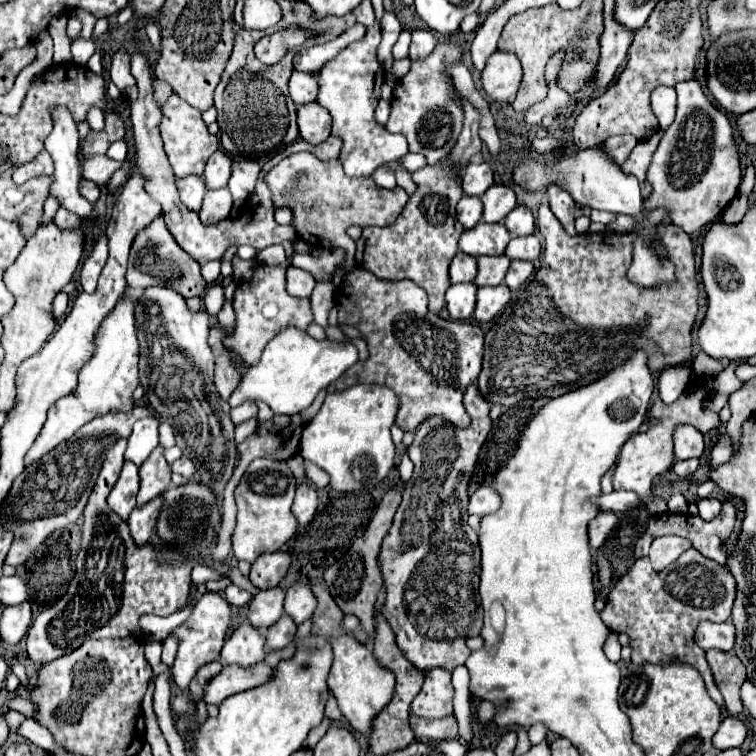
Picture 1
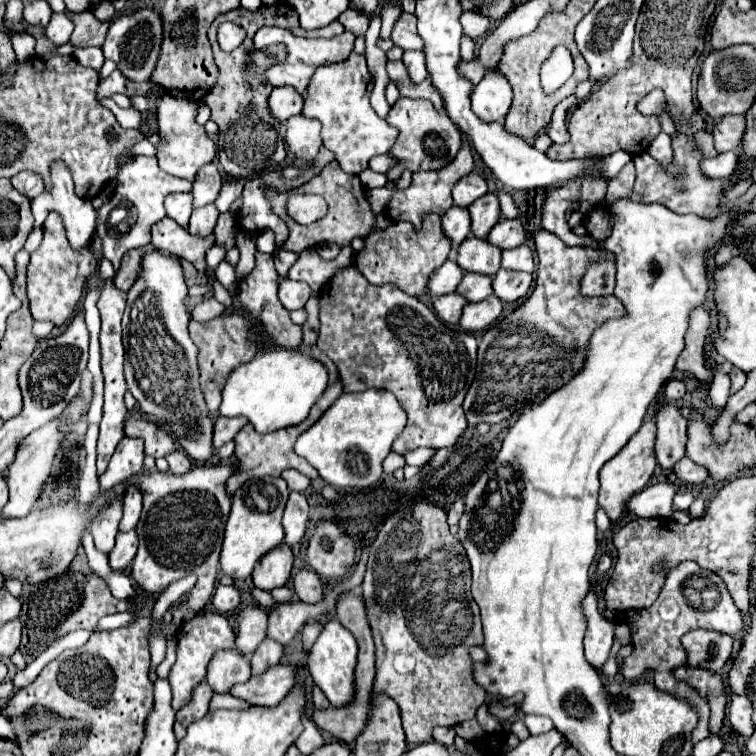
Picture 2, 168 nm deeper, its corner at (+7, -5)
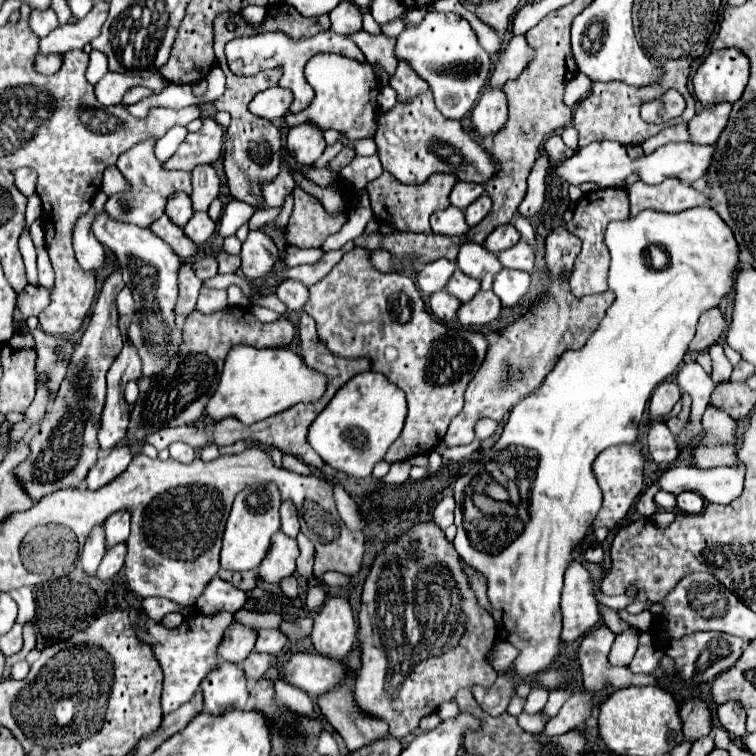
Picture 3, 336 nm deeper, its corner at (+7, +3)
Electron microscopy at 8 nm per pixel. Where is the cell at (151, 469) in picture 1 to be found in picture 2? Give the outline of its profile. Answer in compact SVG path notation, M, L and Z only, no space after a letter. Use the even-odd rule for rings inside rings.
M125 484L127 492L125 492L125 510L123 510L123 518L119 524L121 532L129 532L131 528L137 526L139 514L141 514L141 488L137 488L137 484Z

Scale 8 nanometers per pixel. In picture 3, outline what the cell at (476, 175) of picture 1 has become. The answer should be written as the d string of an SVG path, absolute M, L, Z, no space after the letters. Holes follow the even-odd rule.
M457 182L455 188L451 190L451 196L449 196L449 202L451 206L455 208L461 208L465 210L471 202L475 202L481 194L483 194L485 186L483 184L469 184L469 182Z

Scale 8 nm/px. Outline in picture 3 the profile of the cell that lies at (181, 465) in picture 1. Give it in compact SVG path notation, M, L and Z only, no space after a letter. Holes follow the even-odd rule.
M175 442L169 446L171 450L171 458L179 460L179 462L191 462L195 458L195 450L183 442Z

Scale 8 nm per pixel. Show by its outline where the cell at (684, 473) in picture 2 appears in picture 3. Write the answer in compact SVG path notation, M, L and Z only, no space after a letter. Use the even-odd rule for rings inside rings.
M709 406L703 414L703 426L705 432L693 448L695 466L717 468L737 464L737 422L719 408Z

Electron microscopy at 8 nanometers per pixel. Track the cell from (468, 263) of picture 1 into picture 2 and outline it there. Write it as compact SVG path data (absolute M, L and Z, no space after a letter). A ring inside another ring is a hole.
M447 260L441 268L437 268L431 278L429 278L429 294L431 296L443 296L443 294L451 294L457 290L457 286L463 280L463 270Z

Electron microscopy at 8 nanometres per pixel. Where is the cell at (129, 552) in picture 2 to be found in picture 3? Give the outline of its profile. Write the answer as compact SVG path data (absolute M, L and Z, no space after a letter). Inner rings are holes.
M117 544L117 546L109 548L107 554L105 554L103 560L101 560L99 570L97 570L97 580L107 582L107 580L111 580L113 576L117 576L117 572L119 572L121 566L123 566L125 554L127 554L127 546L125 546L125 544Z

